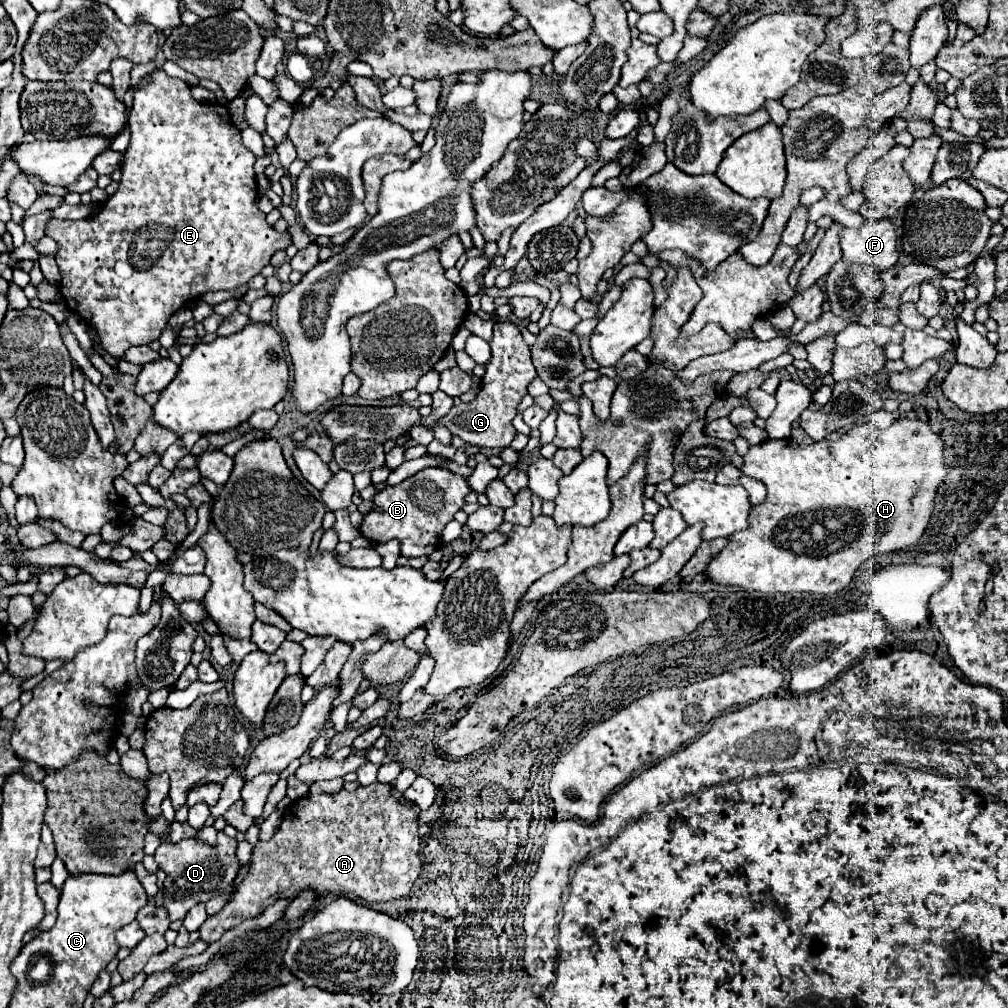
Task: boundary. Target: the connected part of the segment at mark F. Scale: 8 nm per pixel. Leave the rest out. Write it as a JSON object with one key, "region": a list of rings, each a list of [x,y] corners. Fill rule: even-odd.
{"region":[[[890,220],[866,222],[862,228],[844,228],[840,246],[848,264],[888,270],[898,262],[896,232]]]}

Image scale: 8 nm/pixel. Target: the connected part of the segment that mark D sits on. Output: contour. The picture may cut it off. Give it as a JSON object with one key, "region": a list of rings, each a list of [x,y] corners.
{"region":[[[160,814],[150,824],[148,830],[156,836],[160,836],[164,842],[156,848],[156,862],[166,872],[164,882],[164,908],[170,914],[170,920],[184,920],[186,912],[196,904],[206,904],[210,898],[220,896],[236,878],[240,870],[240,862],[236,858],[236,840],[226,836],[224,832],[218,832],[218,840],[214,846],[210,846],[204,840],[180,840],[180,842],[168,842],[170,834],[170,822]]]}

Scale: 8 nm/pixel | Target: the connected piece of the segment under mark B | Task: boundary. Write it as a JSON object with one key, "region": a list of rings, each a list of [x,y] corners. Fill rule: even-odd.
{"region":[[[424,468],[396,486],[388,486],[374,496],[374,508],[364,516],[360,526],[362,536],[374,544],[384,544],[392,538],[400,540],[402,556],[430,556],[440,546],[444,526],[464,506],[464,496],[470,492],[466,478],[452,474],[446,468]]]}

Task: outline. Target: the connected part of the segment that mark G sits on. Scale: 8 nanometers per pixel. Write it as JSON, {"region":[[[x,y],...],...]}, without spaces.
{"region":[[[498,320],[494,326],[494,338],[490,342],[492,356],[486,362],[486,374],[480,382],[478,396],[468,404],[452,406],[450,412],[434,422],[434,426],[446,426],[452,436],[462,438],[468,444],[488,446],[488,448],[506,448],[510,446],[516,430],[512,418],[516,416],[518,404],[526,396],[528,384],[536,378],[536,368],[530,360],[530,348],[524,344],[520,328],[510,320]]]}

